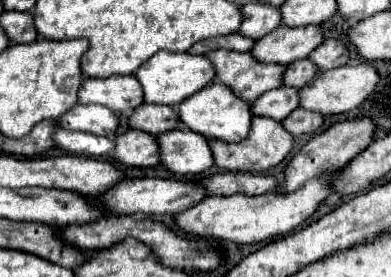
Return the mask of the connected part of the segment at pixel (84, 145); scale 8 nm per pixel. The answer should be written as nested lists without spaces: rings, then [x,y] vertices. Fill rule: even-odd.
[[[58,129],[54,133],[54,143],[58,149],[82,157],[108,157],[114,151],[114,139],[100,137],[94,133],[72,133],[68,129]]]

